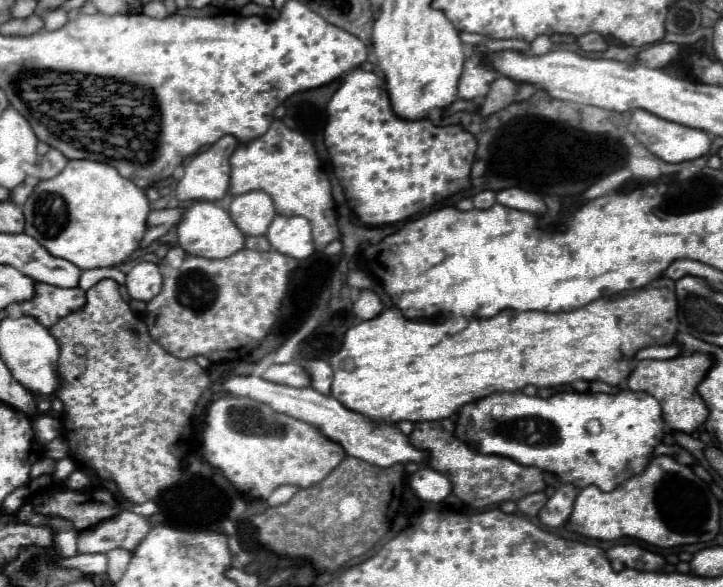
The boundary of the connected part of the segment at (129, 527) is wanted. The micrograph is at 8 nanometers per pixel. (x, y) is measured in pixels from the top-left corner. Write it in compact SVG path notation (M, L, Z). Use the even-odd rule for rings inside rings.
M122 511L116 519L108 519L88 531L82 531L78 535L78 553L108 553L118 547L122 547L126 551L134 551L138 547L140 539L144 539L144 535L148 535L148 531L150 531L150 521L146 517L136 515L132 511Z

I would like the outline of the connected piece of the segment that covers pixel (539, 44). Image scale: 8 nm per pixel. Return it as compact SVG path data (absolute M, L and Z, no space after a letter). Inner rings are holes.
M548 35L536 37L536 39L532 41L532 47L530 47L530 51L532 51L534 55L544 55L544 53L548 53L550 49L552 49L552 43L550 43L550 37L548 37Z

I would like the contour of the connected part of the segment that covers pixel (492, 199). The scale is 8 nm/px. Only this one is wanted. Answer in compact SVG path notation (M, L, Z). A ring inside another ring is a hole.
M480 191L472 197L476 209L490 209L496 203L496 193L494 191Z

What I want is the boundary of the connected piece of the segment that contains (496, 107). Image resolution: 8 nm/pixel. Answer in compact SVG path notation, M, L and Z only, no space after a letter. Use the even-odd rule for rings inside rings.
M498 77L492 87L490 93L486 95L482 107L480 107L480 115L482 117L490 117L492 113L508 107L510 103L518 103L518 101L526 101L534 95L534 87L528 87L528 83L512 83L512 79L504 79Z

